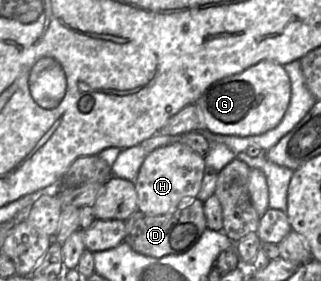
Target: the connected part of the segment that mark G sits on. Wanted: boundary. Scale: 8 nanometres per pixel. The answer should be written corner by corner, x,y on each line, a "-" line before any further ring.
260,61
209,86
198,98
203,128
214,134
251,136
276,127
291,98
291,82
285,68
273,61

